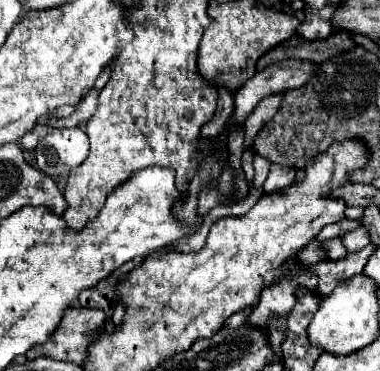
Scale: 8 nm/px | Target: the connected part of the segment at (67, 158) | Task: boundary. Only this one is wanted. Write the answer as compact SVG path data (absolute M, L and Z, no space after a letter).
M79 127L51 131L35 147L39 171L51 177L71 173L71 169L79 167L87 159L87 153L87 135Z

